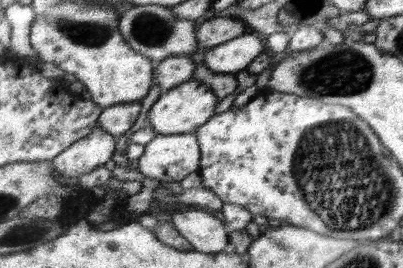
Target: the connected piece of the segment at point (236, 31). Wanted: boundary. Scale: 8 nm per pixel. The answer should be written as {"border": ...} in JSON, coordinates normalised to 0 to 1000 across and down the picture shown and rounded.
{"border":[[[536,63],[506,78],[484,119],[489,172],[531,179],[566,149],[588,146],[615,119],[615,97],[588,67]]]}

